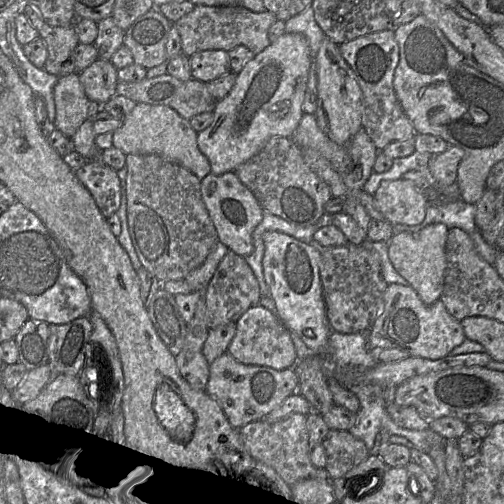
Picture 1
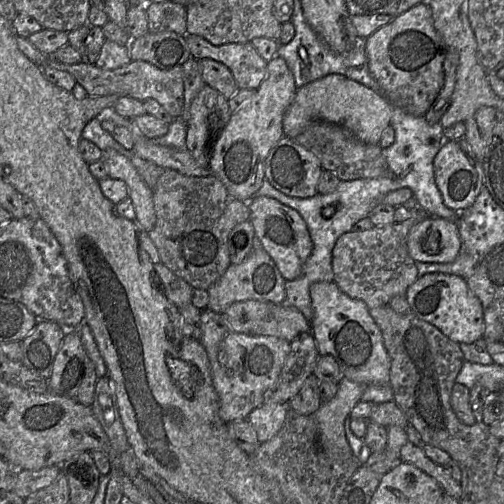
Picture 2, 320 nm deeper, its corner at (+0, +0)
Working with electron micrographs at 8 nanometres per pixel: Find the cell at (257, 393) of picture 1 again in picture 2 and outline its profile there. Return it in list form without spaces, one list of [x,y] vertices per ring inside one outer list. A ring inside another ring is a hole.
[[[202,310],[200,342],[207,352],[212,382],[220,400],[219,416],[228,423],[247,419],[264,402],[265,392],[278,380],[290,342],[275,336],[253,336],[233,331],[222,314]]]

